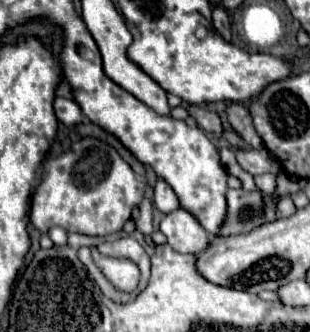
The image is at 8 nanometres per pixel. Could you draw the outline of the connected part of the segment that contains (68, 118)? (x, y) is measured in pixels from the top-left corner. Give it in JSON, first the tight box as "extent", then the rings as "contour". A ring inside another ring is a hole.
{"extent":[54,97,82,125],"contour":[[[56,97],[56,99],[54,99],[54,111],[56,111],[56,117],[58,117],[64,125],[78,125],[78,123],[82,121],[82,111],[80,111],[78,103],[72,101],[72,99]]]}

